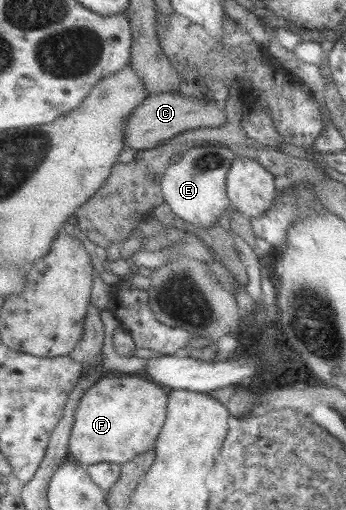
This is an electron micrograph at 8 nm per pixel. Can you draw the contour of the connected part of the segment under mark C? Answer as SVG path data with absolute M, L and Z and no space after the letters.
M159 92L147 95L125 119L123 143L136 151L157 147L172 136L192 128L216 127L226 122L223 105L209 98L191 98L179 93Z

